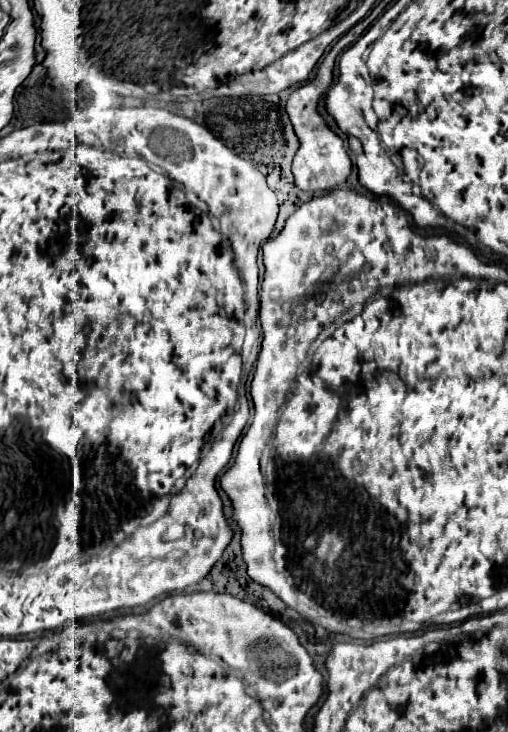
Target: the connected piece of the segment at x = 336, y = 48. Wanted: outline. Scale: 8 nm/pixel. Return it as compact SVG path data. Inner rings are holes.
M367 15L359 25L355 25L349 33L345 33L333 47L331 51L325 55L325 59L321 61L319 69L317 69L317 75L305 83L303 87L295 89L289 99L287 99L287 115L293 123L293 129L295 129L295 135L299 137L299 149L293 157L293 177L295 177L295 185L301 189L301 191L327 191L327 189L335 189L339 187L341 183L345 183L345 179L349 177L351 173L351 159L343 147L343 141L325 125L323 117L317 113L317 103L321 99L321 95L329 89L331 81L333 81L333 67L335 67L335 57L347 47L351 45L353 41L357 41L361 37L361 33L375 21L375 17Z

